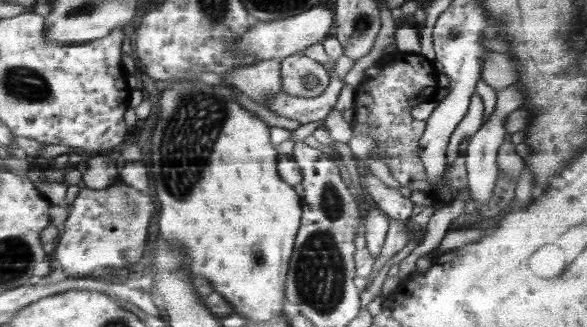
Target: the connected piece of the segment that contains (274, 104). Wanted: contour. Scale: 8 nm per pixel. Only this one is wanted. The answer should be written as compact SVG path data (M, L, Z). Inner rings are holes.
M334 78L332 83L318 97L310 99L294 97L287 93L277 93L273 98L267 99L267 109L286 119L296 119L301 125L325 119L333 111L343 82Z

